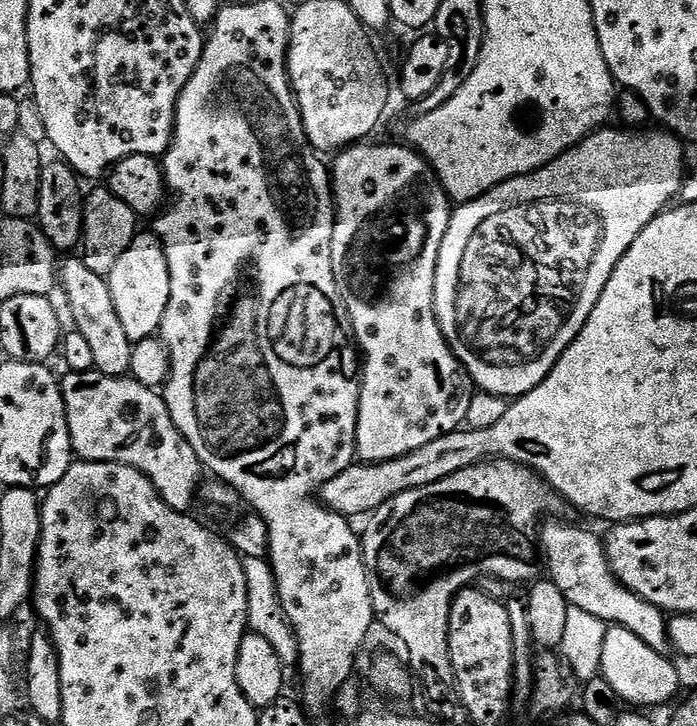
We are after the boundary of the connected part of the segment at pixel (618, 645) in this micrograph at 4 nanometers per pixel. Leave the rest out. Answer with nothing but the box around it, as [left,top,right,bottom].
[600,626,680,710]

